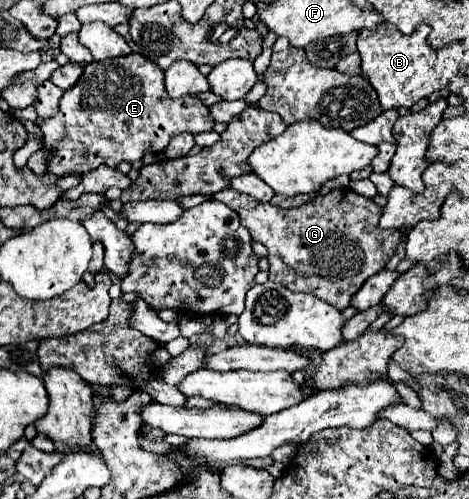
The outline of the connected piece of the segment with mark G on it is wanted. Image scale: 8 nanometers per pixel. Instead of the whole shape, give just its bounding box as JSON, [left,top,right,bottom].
[213,188,401,310]

